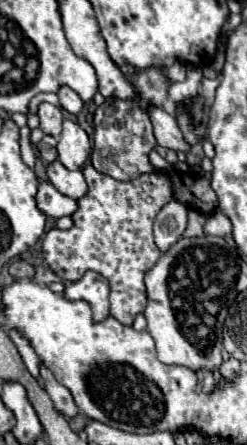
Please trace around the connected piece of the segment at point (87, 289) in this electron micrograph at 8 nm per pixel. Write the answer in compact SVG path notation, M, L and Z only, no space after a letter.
M88 270L80 280L76 282L68 282L64 296L68 300L86 300L90 302L92 310L94 310L94 320L104 320L110 314L110 286L108 280L102 278L100 274Z

